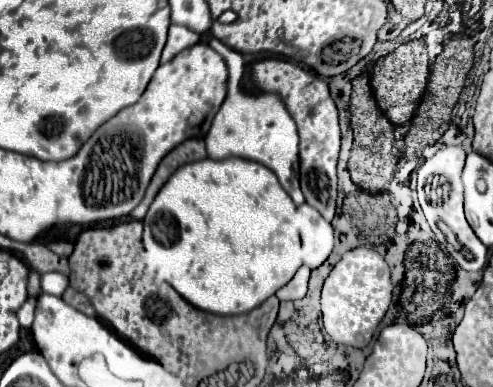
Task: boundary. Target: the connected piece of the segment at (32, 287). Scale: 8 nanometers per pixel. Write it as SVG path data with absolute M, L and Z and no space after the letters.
M30 270L28 274L28 296L40 296L42 290L40 290L40 272L36 270Z

